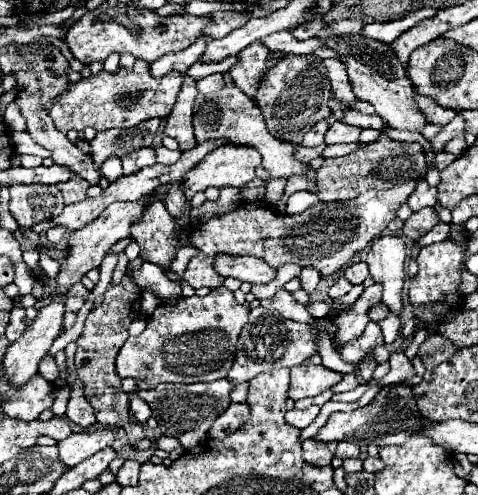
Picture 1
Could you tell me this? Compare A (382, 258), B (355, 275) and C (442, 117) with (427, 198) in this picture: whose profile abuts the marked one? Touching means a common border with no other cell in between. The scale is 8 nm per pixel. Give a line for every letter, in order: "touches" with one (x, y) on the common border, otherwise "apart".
A: apart
B: apart
C: apart

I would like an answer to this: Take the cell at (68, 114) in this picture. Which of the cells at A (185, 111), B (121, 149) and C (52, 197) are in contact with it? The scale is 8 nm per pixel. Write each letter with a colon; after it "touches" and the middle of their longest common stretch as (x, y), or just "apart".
A: touches (178, 96)
B: touches (132, 127)
C: apart

